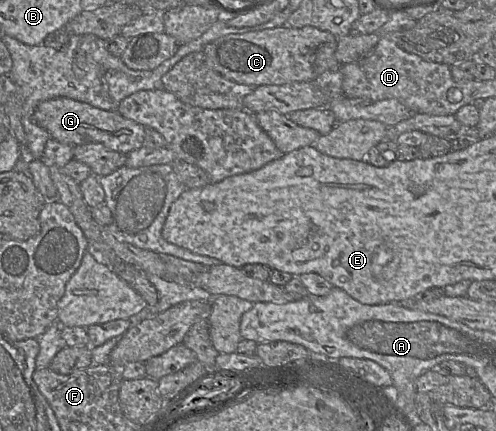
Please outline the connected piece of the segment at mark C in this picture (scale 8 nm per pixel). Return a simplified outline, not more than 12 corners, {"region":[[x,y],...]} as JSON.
{"region":[[316,27],[222,36],[202,52],[252,87],[314,82],[340,70]]}

